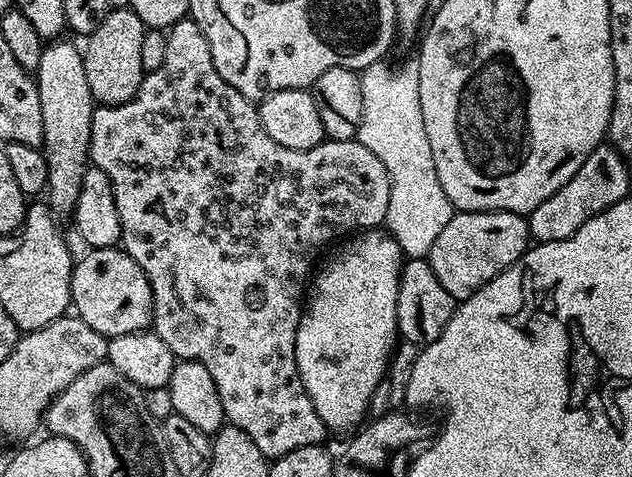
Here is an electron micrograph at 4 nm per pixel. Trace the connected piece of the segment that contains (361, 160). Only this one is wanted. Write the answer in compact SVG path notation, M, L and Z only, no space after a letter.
M191 18L173 24L167 29L166 35L166 58L162 58L162 66L145 75L144 81L140 83L140 91L133 100L125 104L93 107L88 151L89 161L95 168L102 170L102 174L110 178L110 186L114 186L114 202L118 206L118 218L122 226L120 244L130 254L130 258L138 262L150 282L151 327L158 338L170 346L177 361L193 360L210 370L210 378L214 378L214 386L218 386L218 398L222 398L225 421L231 427L242 430L242 434L246 434L246 438L250 438L250 442L254 442L254 446L258 446L264 456L275 458L290 454L290 450L298 450L302 446L323 445L326 429L322 418L318 418L318 410L314 410L314 402L310 402L302 386L296 361L296 335L302 301L313 271L312 259L331 240L344 235L347 237L357 230L376 230L384 224L386 210L390 206L390 178L386 174L386 166L382 166L382 162L378 162L378 158L374 158L374 154L370 154L370 150L366 150L366 146L362 146L357 139L325 139L323 144L314 146L308 152L278 146L278 142L274 142L274 138L270 138L262 126L259 107L238 94L238 90L234 90L234 86L230 86L230 82L218 74L214 58L210 58L210 42L206 42L206 34L202 34L200 27Z

